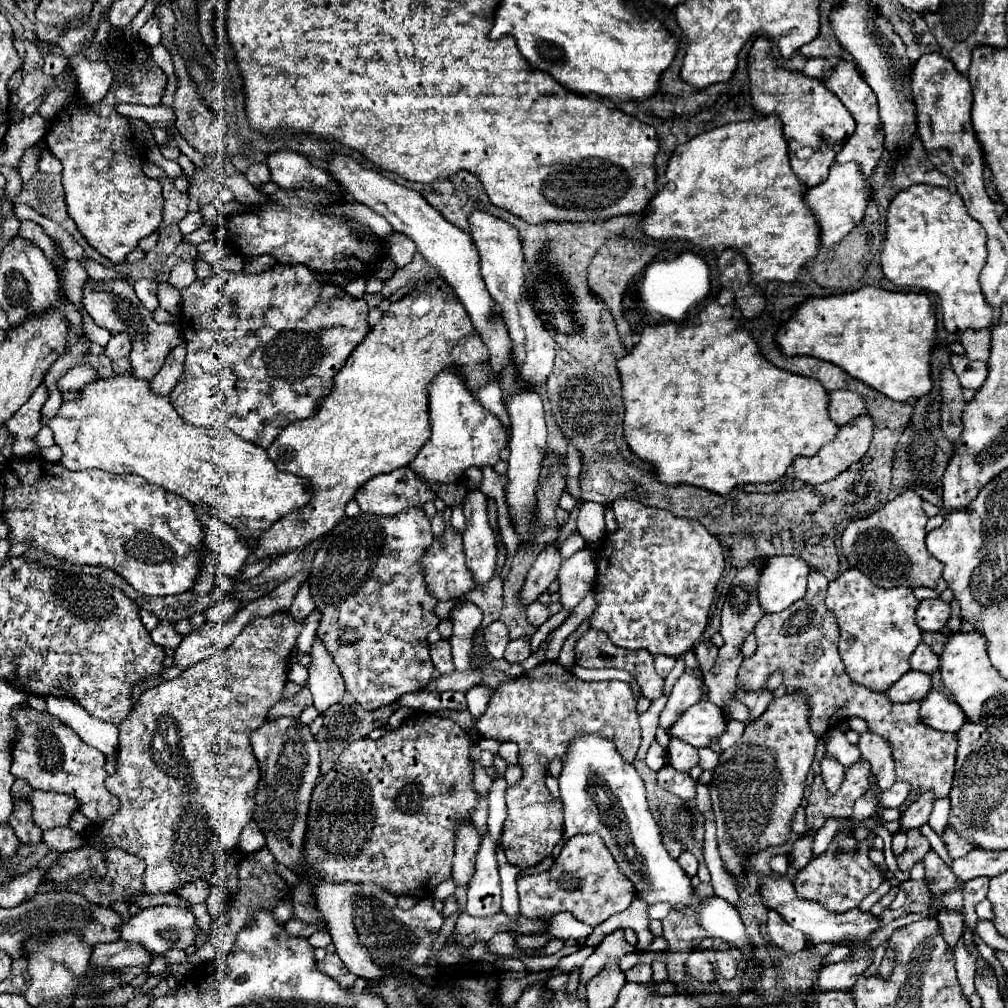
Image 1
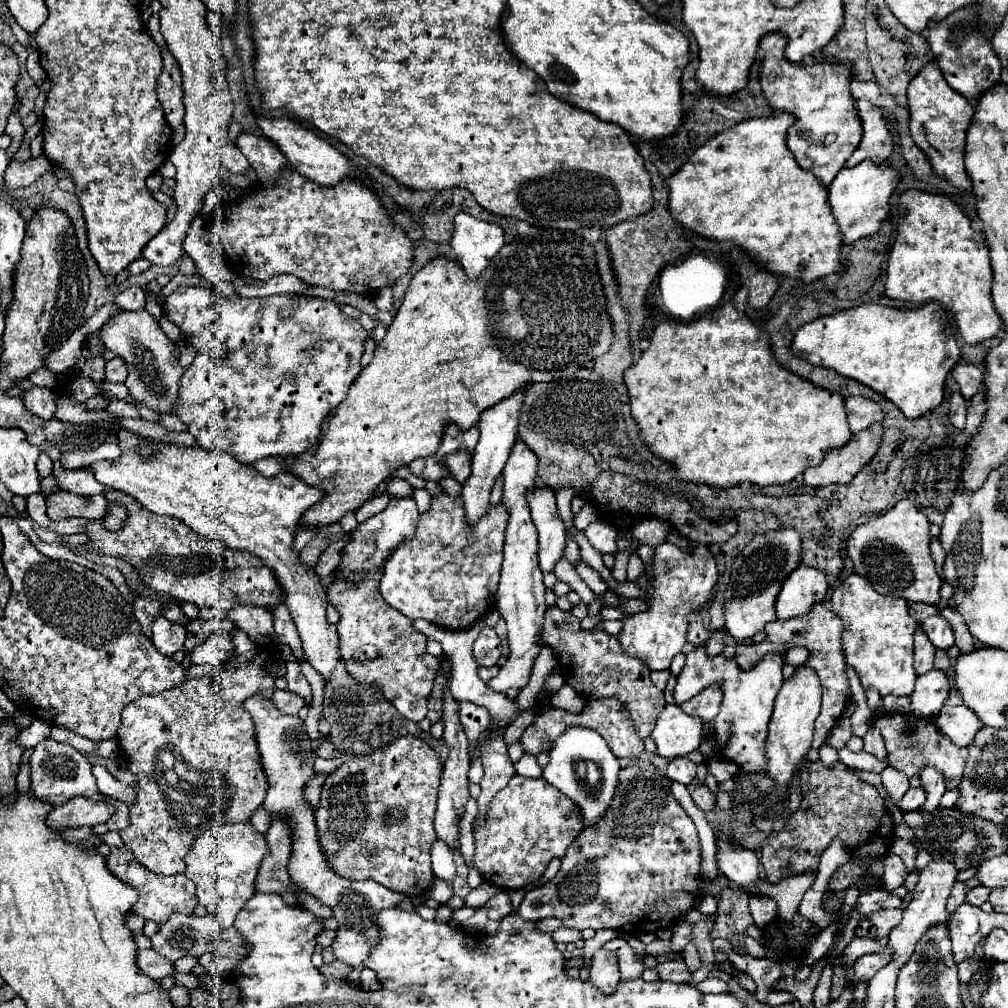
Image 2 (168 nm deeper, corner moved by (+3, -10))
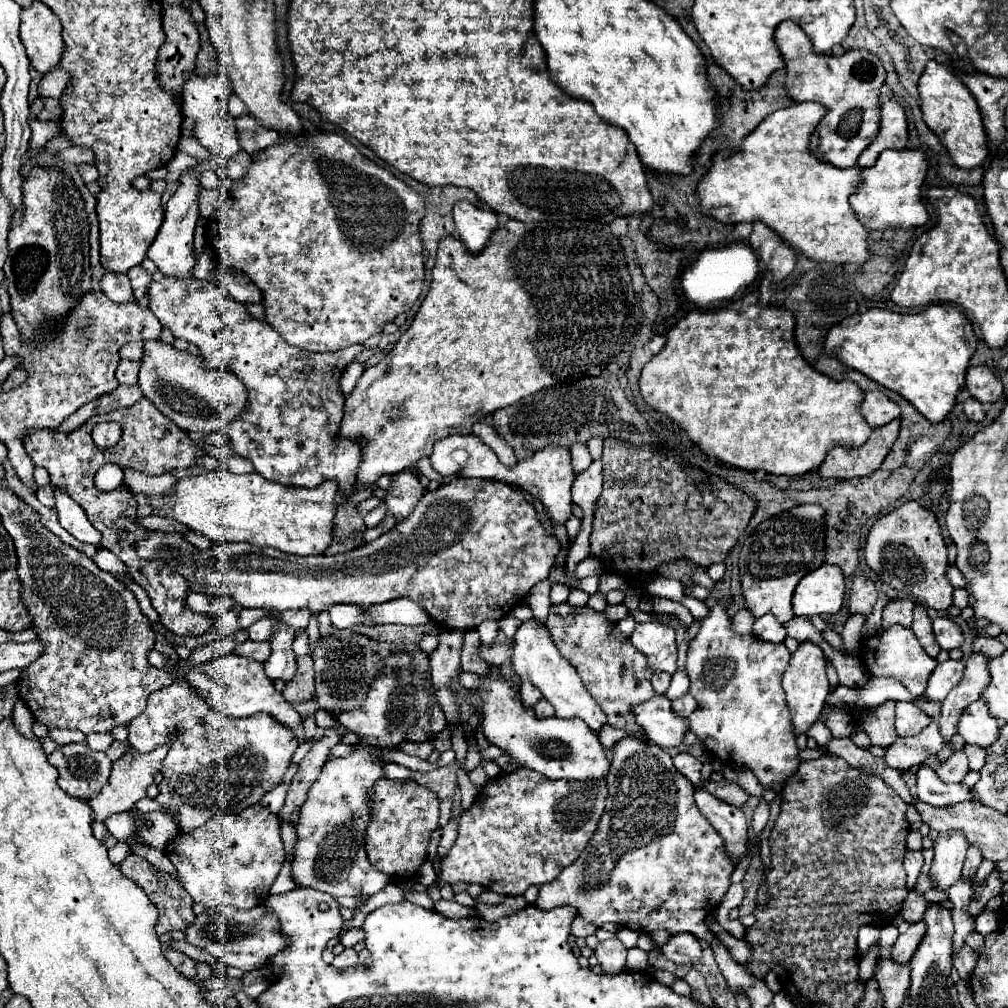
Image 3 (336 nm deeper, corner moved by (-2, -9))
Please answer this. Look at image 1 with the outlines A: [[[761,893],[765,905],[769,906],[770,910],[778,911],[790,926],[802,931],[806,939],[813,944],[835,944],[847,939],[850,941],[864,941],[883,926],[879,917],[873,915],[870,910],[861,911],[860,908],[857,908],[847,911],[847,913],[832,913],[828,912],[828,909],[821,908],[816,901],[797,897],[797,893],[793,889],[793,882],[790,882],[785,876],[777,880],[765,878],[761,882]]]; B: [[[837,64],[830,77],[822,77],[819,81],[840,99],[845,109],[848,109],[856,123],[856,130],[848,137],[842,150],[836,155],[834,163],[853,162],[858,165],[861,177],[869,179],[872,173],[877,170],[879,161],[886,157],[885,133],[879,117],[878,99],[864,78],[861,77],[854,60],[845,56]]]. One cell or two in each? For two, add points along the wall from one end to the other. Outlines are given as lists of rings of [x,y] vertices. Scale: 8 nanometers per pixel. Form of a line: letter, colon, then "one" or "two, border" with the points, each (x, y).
A: one
B: one

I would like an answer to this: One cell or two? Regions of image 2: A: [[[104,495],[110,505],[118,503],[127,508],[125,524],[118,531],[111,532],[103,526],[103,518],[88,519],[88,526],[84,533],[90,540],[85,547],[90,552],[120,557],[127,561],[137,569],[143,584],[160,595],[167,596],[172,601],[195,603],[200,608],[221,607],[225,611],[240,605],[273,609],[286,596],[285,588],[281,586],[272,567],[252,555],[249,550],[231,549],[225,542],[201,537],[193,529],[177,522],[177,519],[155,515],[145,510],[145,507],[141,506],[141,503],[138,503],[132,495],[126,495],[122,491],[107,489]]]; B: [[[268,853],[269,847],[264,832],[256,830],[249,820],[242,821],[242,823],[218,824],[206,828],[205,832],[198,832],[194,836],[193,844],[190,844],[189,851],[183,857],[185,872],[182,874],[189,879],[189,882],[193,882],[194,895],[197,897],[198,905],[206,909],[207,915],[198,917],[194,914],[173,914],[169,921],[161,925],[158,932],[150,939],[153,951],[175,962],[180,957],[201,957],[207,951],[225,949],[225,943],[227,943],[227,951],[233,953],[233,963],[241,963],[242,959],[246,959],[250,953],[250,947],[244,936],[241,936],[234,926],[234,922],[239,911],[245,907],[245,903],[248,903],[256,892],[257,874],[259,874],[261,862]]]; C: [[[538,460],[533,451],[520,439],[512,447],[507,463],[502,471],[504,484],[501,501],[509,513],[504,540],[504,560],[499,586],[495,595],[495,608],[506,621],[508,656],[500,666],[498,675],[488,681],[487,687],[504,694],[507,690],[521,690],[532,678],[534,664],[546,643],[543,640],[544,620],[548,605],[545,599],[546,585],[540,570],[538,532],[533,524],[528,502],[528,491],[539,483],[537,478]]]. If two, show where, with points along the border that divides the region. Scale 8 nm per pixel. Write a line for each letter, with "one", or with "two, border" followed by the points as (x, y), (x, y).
A: one
B: two, border (207, 912), (214, 914), (224, 927), (233, 926)
C: one

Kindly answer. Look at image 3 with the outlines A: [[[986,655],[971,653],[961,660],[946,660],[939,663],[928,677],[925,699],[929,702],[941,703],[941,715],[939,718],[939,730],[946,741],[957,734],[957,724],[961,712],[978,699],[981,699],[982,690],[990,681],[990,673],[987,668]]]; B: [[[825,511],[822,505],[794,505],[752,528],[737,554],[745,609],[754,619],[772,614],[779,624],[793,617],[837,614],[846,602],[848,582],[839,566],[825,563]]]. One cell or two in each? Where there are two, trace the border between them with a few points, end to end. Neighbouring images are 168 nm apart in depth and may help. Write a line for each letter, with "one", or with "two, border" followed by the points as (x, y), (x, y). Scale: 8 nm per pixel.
A: two, border (962, 660), (964, 667), (962, 677), (941, 703)
B: two, border (824, 563), (822, 562), (812, 569), (793, 590), (790, 603), (795, 616)

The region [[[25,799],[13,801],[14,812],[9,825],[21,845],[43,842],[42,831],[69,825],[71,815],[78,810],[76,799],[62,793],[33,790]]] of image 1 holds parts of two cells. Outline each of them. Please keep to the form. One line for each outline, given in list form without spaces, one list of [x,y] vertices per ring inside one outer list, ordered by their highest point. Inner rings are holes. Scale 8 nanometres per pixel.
[[[33,790],[25,798],[31,806],[31,817],[42,831],[69,825],[71,815],[78,810],[76,799],[62,793]]]
[[[25,799],[13,801],[14,812],[9,820],[9,825],[14,829],[20,839],[21,845],[40,844],[43,842],[42,829],[34,824],[31,817],[31,806]]]

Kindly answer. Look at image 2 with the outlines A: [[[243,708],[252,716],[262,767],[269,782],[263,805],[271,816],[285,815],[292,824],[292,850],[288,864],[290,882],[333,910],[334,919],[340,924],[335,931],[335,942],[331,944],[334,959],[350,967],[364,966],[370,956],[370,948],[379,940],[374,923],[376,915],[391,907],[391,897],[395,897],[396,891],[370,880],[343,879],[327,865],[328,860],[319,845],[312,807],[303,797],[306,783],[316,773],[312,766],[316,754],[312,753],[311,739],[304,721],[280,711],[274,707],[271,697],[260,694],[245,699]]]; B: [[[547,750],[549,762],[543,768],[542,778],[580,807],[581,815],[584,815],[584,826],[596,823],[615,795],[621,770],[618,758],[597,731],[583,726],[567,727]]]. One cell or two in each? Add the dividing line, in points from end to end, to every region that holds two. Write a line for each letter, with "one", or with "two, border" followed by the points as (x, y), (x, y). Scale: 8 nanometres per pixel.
A: one
B: one

